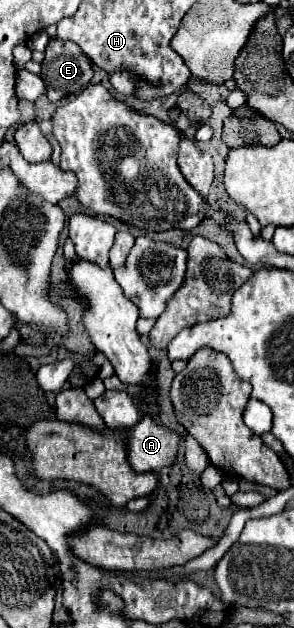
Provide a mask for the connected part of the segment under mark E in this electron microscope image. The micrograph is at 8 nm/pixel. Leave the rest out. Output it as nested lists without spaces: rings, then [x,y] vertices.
[[[53,38],[45,50],[45,60],[43,60],[43,70],[41,70],[41,78],[45,80],[47,86],[47,96],[49,100],[57,102],[63,96],[69,94],[77,94],[81,90],[85,90],[93,78],[93,68],[89,64],[89,56],[75,44],[75,42],[67,42],[67,40],[59,40]]]

